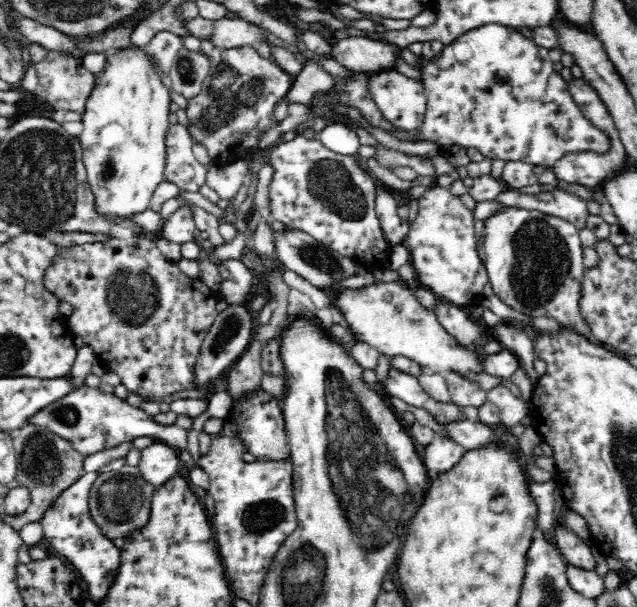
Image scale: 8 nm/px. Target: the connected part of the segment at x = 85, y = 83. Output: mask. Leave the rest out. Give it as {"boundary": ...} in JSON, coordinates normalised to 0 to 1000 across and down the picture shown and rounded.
{"boundary":[[[86,82],[77,84],[69,97],[57,105],[57,119],[60,137],[52,153],[61,171],[86,181],[130,185],[133,165],[149,142],[149,127],[143,117],[130,110],[127,96],[108,94]]]}

